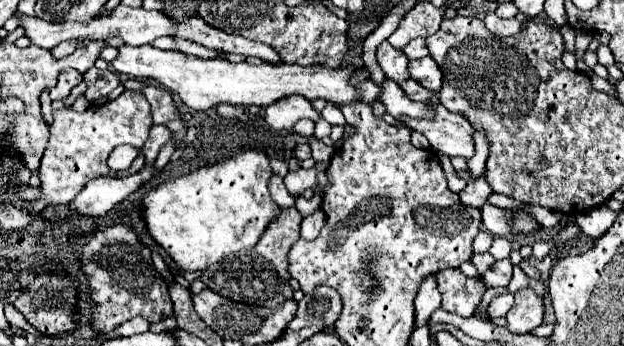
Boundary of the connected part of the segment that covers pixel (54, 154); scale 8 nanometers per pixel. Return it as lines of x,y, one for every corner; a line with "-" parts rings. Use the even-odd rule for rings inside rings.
124,91
118,99
104,103
104,105
88,107
82,113
76,113
70,107
54,111
54,123
50,125
50,139
42,155
42,163
38,167
42,197
38,197
36,201
26,201
22,209
32,215
38,215
46,207
68,205
90,179
126,177
126,175
140,171
144,165
144,155
138,155
132,161
130,169
126,171
112,171
106,165
106,159
112,153
112,149
122,143
142,149
150,127
152,127
150,105
140,91

